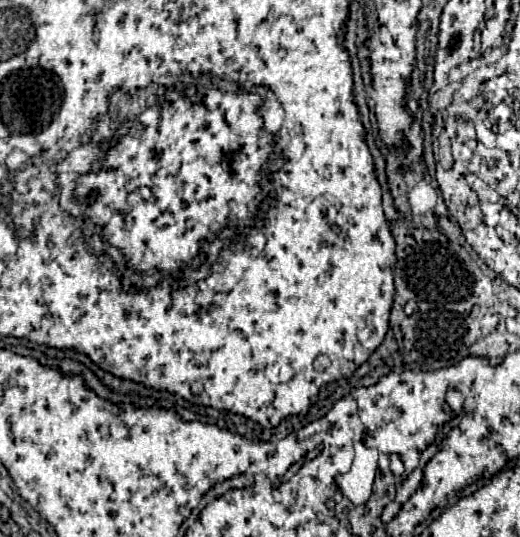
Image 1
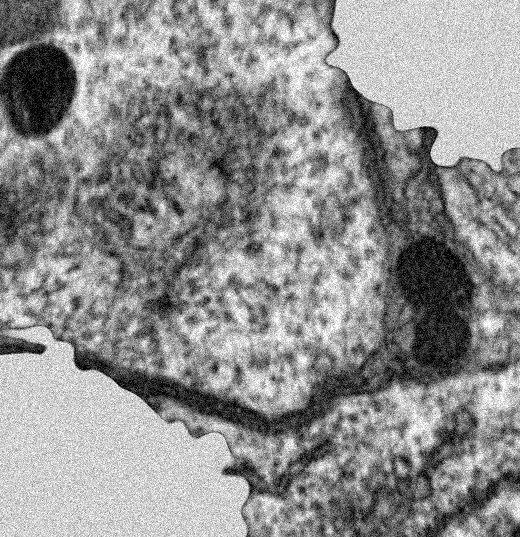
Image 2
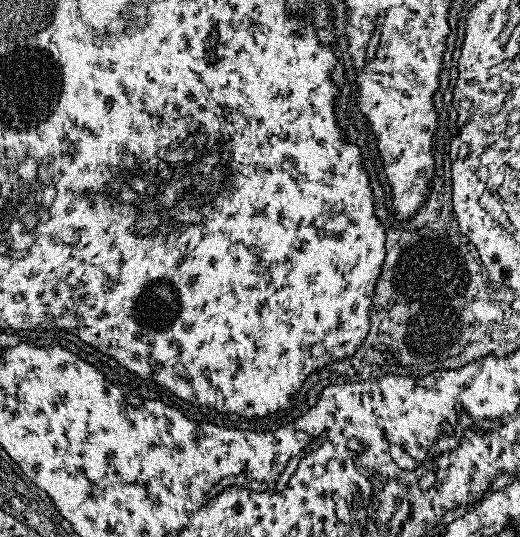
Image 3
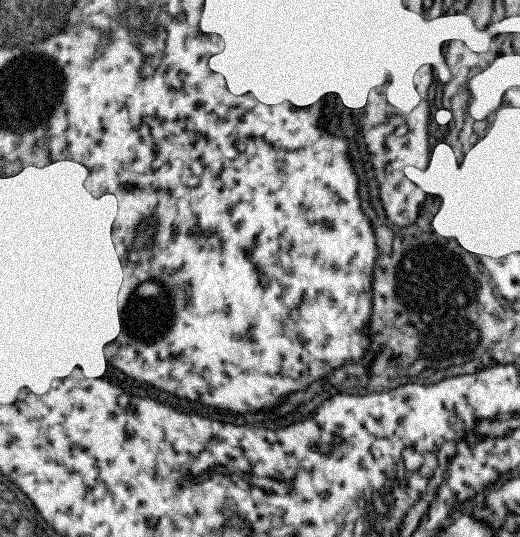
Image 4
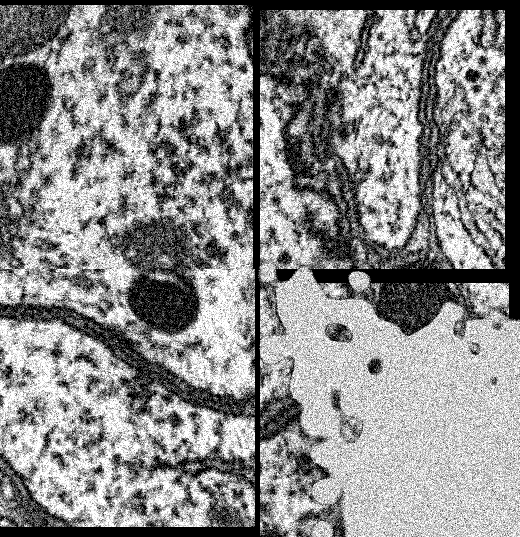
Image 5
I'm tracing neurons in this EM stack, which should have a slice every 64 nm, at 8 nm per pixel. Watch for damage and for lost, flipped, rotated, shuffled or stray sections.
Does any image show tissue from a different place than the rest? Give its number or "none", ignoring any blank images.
none

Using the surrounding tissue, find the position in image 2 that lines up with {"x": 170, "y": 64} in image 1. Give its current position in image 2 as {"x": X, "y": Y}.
{"x": 166, "y": 68}

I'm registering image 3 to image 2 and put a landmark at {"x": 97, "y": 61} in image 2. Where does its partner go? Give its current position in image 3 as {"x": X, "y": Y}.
{"x": 90, "y": 58}

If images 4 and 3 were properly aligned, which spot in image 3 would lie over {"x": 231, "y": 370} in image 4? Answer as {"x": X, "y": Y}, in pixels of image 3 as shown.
{"x": 238, "y": 368}

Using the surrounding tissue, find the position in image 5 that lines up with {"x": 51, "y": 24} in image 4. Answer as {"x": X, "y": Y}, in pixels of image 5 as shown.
{"x": 42, "y": 31}

